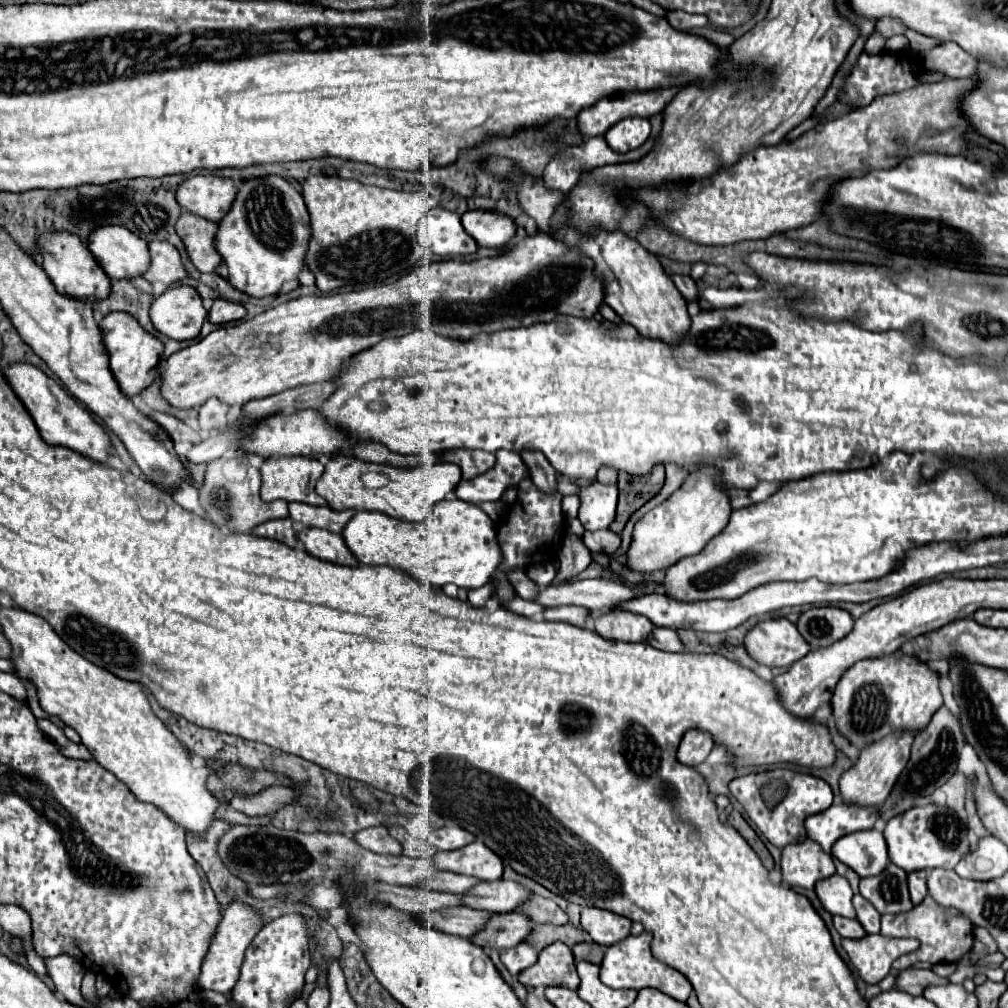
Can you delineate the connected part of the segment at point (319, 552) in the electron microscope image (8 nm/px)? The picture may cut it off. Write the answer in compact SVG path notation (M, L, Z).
M300 529L298 531L298 539L302 541L304 549L324 561L332 561L338 565L358 565L356 557L352 555L352 551L346 547L344 539L340 533L332 533L332 531L324 531L324 529Z

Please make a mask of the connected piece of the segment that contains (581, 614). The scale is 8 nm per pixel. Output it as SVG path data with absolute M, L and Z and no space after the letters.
M548 607L544 609L546 621L564 621L576 627L584 627L584 621L588 617L588 609L582 607Z

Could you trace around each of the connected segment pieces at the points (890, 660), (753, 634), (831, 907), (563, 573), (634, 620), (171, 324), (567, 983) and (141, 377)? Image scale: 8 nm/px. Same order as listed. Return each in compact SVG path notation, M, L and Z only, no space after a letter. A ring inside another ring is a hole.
M902 651L856 663L844 673L832 697L836 729L858 749L866 749L896 729L920 733L940 707L942 693L938 675L926 663L912 655L904 655Z
M768 619L748 631L746 649L762 665L790 667L808 655L810 645L788 619Z
M832 875L828 879L822 879L816 883L816 895L822 903L822 907L830 915L842 915L842 917L856 917L852 907L852 889L850 883L840 877Z
M568 533L562 543L562 549L560 549L560 571L554 579L554 583L568 581L570 577L584 571L590 563L592 563L592 553L588 551L588 547L582 543L582 539L578 535Z
M608 611L598 615L596 619L596 633L604 639L616 639L616 641L632 641L632 643L644 643L646 637L652 633L654 625L648 621L648 617L640 617L634 613L618 613Z
M176 285L166 289L150 307L154 327L178 341L196 339L208 311L202 305L198 291L190 285Z
M562 941L544 947L538 961L520 973L520 983L526 987L540 985L562 985L568 989L578 989L578 973L572 949Z
M114 311L108 313L102 321L100 321L100 329L104 333L104 345L108 349L110 355L110 369L120 385L120 389L128 395L134 397L138 395L144 387L148 387L154 377L156 377L156 365L162 359L162 351L164 345L158 337L150 335L138 321L134 315L126 313L126 311Z

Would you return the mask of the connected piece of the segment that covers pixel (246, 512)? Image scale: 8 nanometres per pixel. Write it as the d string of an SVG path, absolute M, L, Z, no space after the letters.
M220 457L208 463L206 483L204 487L200 487L200 503L208 511L208 519L228 533L248 533L264 521L288 517L288 503L284 499L266 503L260 499L258 491L260 491L260 471L252 467L252 463L246 457L232 457L232 459Z

